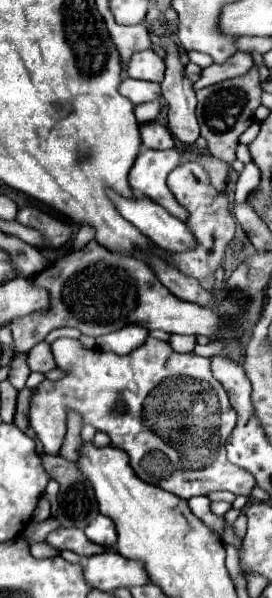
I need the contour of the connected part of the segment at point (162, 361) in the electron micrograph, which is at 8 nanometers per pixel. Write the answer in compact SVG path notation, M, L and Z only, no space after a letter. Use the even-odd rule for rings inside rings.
M58 338L52 344L54 362L60 370L64 370L64 378L58 382L42 382L32 392L30 406L30 426L36 432L38 440L44 444L46 454L58 454L62 440L66 436L68 412L76 412L82 416L84 424L94 426L98 432L106 432L110 442L124 450L130 456L130 466L140 476L140 480L150 482L152 486L160 486L178 498L190 500L192 496L206 494L212 490L228 490L232 494L250 496L256 486L252 474L228 462L224 442L236 426L236 412L228 402L226 390L216 382L210 370L210 358L202 358L196 354L178 354L168 342L146 338L146 342L134 348L130 354L118 356L114 352L102 352L98 348L84 348L80 340ZM118 402L126 404L124 414L116 414L114 406Z

